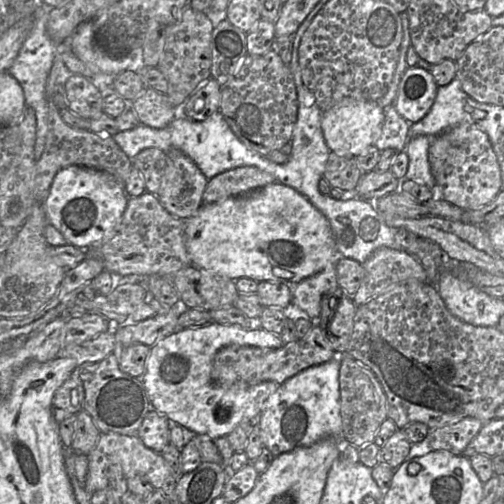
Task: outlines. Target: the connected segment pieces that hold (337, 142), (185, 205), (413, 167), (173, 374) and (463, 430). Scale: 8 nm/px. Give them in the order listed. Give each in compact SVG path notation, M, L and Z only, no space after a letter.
M345 98L323 112L321 126L325 142L332 153L340 157L357 157L374 146L381 134L385 115L378 101L361 101Z
M178 149L169 150L167 167L157 198L173 216L185 221L203 204L208 179L195 162Z
M421 135L408 140L405 148L409 157L408 170L404 176L405 179L399 179L399 191L401 191L403 180L412 180L420 185L427 186L438 194L438 185L431 173L428 158L431 138Z
M210 322L198 328L185 328L174 332L150 347L146 360L146 370L142 376L142 382L153 409L164 415L171 423L183 427L192 434L206 434L212 438L226 437L240 422L258 418L264 402L280 384L265 381L250 387L236 388L222 388L216 385L211 378L213 359L221 348L229 345L276 349L283 346L283 343L281 334L276 335L261 328L244 328L238 324Z
M465 417L456 423L430 429L426 436L427 443L432 450L446 450L453 455L462 455L483 425L478 418Z

